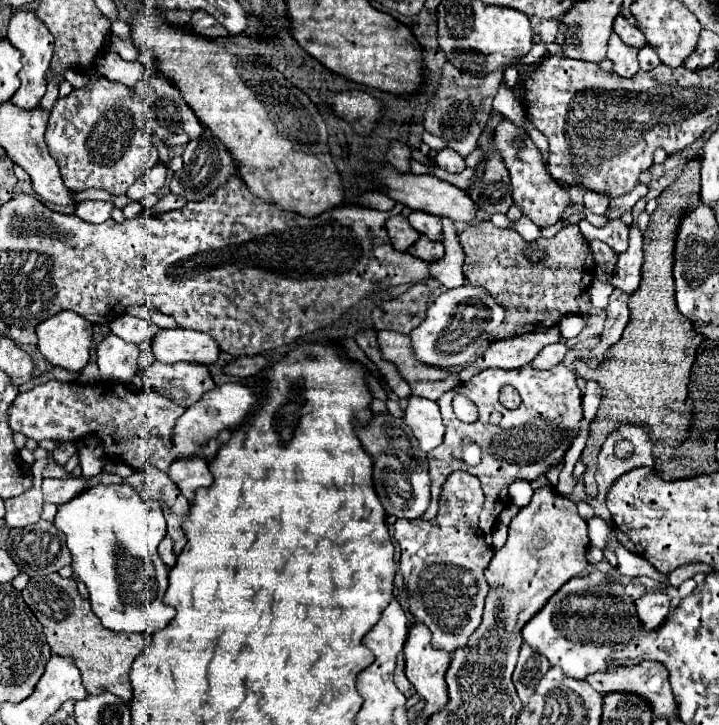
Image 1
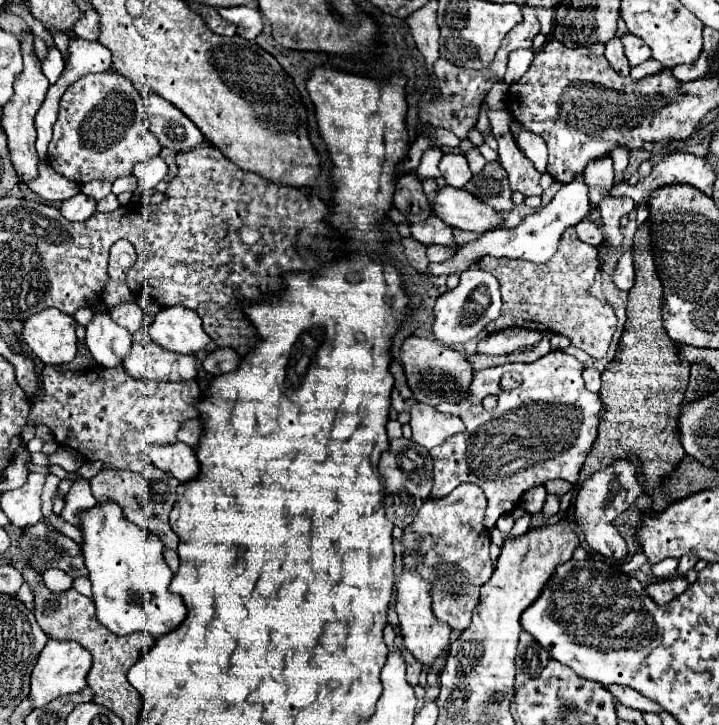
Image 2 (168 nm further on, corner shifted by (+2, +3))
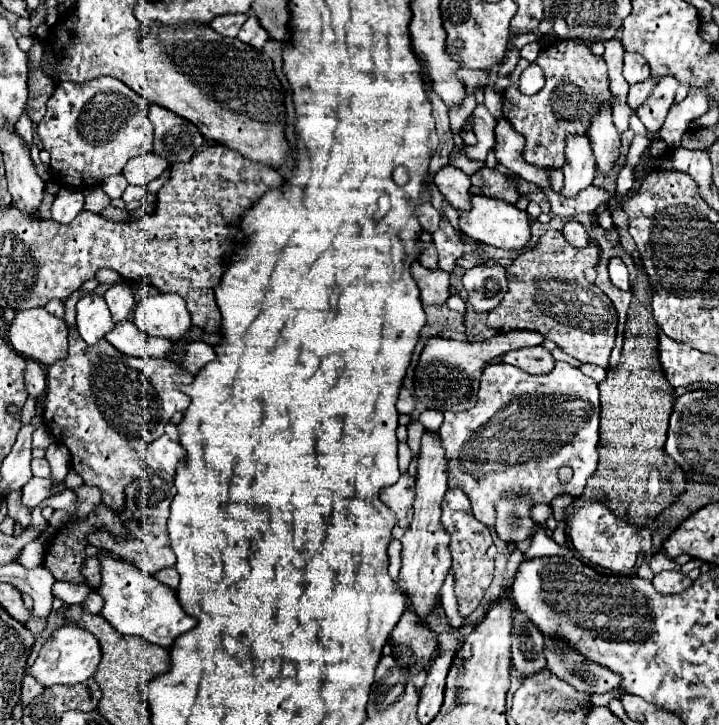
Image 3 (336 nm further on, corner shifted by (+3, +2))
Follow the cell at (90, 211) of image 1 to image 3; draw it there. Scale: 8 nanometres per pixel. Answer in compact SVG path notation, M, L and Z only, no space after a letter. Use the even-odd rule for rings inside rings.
M61 188L51 208L53 220L61 224L73 222L83 212L83 204L85 204L85 196L79 188Z

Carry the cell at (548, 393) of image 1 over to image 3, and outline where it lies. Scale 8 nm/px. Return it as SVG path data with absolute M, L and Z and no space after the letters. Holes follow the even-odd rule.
M557 362L555 368L549 374L527 374L523 370L519 370L517 366L511 364L489 364L483 370L481 376L481 388L477 394L477 404L475 408L467 410L467 412L445 412L445 420L439 428L439 436L441 436L441 446L445 450L447 456L447 466L449 466L449 488L461 488L469 498L471 498L471 506L473 506L473 514L477 520L481 520L487 528L495 528L495 506L501 500L517 500L517 498L529 498L533 504L549 504L557 494L567 492L571 496L579 496L585 488L587 478L593 474L593 470L597 468L597 444L599 444L599 390L597 384L583 376L583 372L567 362ZM561 466L571 466L573 468L573 478L567 484L559 482L559 468Z

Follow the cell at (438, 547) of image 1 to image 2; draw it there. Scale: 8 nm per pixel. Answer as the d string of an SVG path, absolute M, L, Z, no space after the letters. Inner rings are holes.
M464 483L456 487L448 497L442 499L428 499L422 509L418 511L414 523L404 529L404 547L412 549L416 545L416 539L422 539L422 545L418 547L418 555L408 555L404 553L404 563L406 565L418 565L418 571L422 577L428 579L432 585L432 601L434 601L434 615L440 621L450 623L450 627L460 633L464 631L470 621L472 621L472 611L480 603L480 587L490 579L494 565L488 555L490 547L490 531L484 527L484 511L486 511L486 497L484 491L474 485L474 483Z

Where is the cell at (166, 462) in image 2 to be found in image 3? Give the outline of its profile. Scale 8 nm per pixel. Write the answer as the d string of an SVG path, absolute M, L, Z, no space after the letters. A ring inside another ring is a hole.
M167 434L153 440L151 444L147 444L143 458L147 462L149 468L153 470L163 470L175 476L177 466L185 460L185 450L179 442L173 442Z

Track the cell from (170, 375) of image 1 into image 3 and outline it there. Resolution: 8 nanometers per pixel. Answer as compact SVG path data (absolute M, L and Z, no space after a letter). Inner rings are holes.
M129 320L125 324L117 324L115 330L109 332L107 342L127 356L141 356L141 358L165 358L173 352L175 346L171 340L141 332L137 324Z

